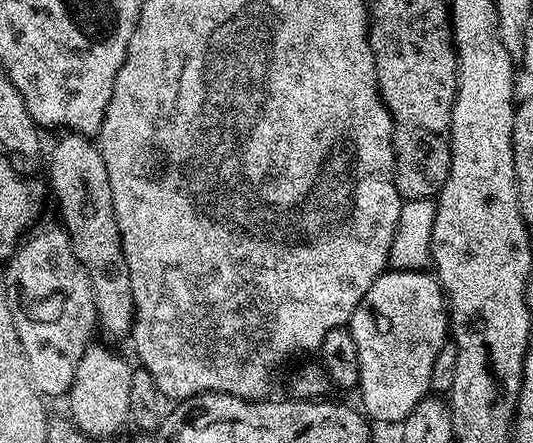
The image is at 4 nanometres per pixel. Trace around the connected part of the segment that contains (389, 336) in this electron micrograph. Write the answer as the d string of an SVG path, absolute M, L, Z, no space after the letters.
M386 269L375 284L367 288L367 296L363 296L347 325L351 336L355 336L355 348L359 348L359 395L364 413L374 423L400 424L411 408L430 393L429 381L435 368L435 356L439 356L439 348L443 348L451 334L447 295L441 289L441 283L425 270Z

